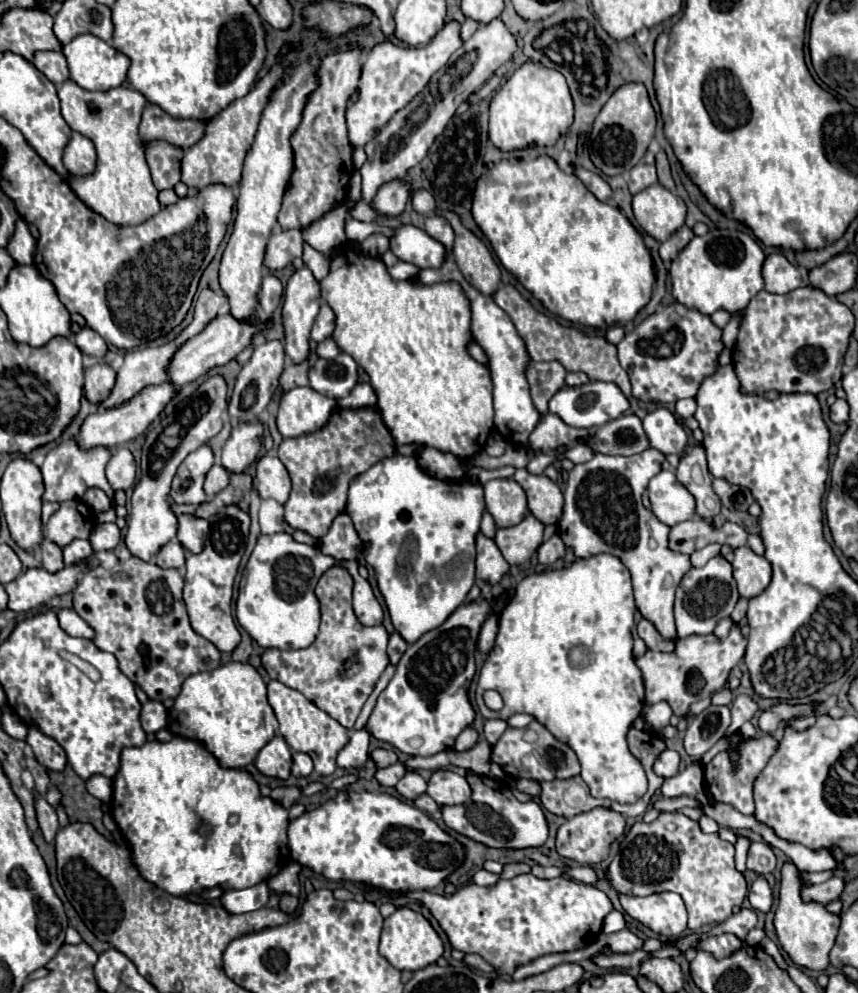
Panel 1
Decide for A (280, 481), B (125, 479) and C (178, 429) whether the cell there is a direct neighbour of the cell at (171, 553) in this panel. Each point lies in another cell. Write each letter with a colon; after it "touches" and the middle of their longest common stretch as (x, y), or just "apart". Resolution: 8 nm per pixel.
A: apart
B: apart
C: touches (161, 547)

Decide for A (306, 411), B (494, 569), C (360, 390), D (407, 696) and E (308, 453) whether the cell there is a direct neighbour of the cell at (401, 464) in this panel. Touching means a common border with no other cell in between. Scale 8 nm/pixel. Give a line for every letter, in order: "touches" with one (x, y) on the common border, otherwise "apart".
A: apart
B: touches (476, 556)
C: apart
D: touches (437, 626)
E: touches (361, 474)

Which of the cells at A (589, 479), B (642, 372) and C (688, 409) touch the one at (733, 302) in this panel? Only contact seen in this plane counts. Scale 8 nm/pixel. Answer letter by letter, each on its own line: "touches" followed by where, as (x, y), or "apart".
A: apart
B: touches (692, 308)
C: apart

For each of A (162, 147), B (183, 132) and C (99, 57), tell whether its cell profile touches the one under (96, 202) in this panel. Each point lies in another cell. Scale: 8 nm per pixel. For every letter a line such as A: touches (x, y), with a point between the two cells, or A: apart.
A: touches (148, 168)
B: touches (139, 123)
C: touches (94, 90)

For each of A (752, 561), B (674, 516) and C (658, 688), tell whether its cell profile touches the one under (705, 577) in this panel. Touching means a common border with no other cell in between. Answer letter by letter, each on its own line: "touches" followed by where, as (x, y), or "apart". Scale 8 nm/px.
A: touches (734, 578)
B: apart
C: touches (695, 634)

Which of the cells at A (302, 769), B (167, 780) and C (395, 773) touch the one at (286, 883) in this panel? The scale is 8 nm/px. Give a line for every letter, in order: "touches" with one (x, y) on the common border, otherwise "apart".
A: apart
B: touches (278, 872)
C: apart

